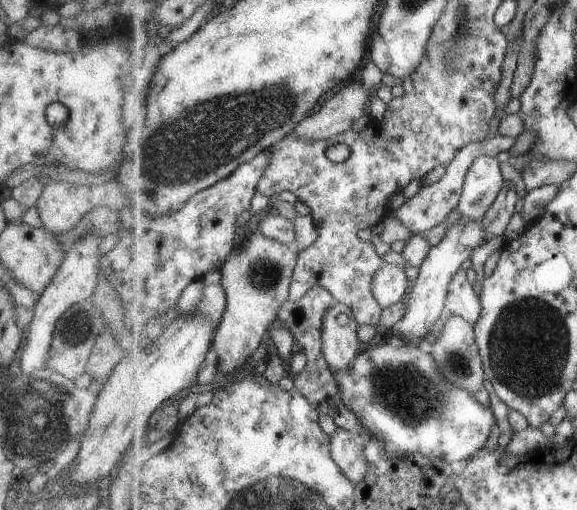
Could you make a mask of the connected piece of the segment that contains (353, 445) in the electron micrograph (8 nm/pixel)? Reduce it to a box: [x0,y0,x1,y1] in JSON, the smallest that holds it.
[331,428,368,485]

